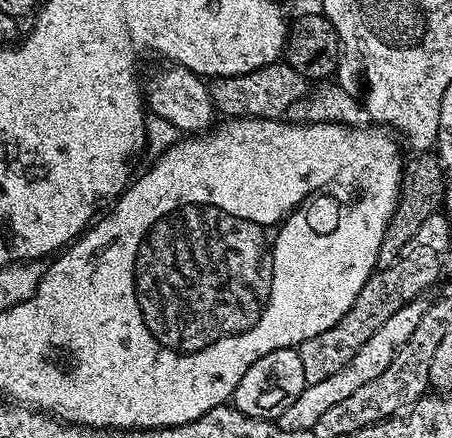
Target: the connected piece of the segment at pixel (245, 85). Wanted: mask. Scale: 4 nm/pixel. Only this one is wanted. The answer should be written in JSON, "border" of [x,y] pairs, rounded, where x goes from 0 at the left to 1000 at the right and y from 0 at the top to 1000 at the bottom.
{"border":[[[631,135],[597,139],[582,158],[560,158],[540,171],[476,176],[462,187],[462,196],[476,251],[500,272],[531,267],[624,272],[631,269],[646,235],[655,235],[681,210],[677,176],[664,171],[664,162],[653,162]]]}

